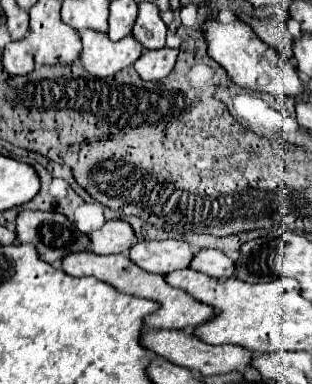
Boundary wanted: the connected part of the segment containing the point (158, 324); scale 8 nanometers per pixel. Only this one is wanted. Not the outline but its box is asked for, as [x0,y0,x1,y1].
[61,251,215,329]

